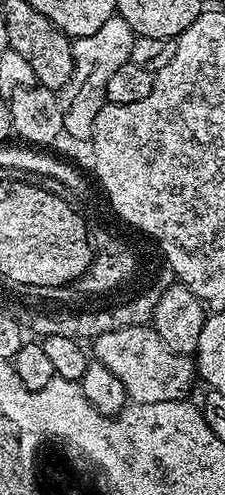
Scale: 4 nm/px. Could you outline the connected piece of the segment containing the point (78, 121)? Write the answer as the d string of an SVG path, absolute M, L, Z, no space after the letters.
M119 17L107 20L102 27L95 29L82 39L73 39L73 68L67 85L59 92L58 107L62 110L62 129L66 136L73 139L92 140L95 129L95 117L99 117L99 109L104 107L107 80L119 65L129 62L131 45L134 41L131 25Z

